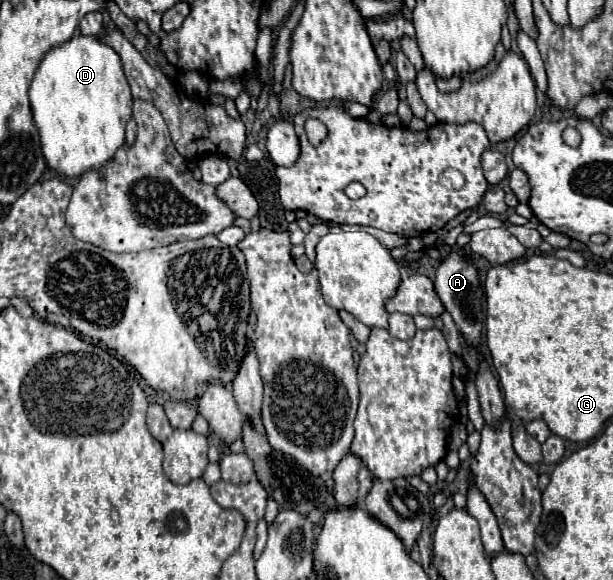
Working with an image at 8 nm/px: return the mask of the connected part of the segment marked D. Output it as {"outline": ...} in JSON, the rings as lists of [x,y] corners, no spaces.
{"outline":[[[74,35],[64,45],[46,53],[30,85],[30,107],[48,169],[66,177],[80,177],[90,169],[100,169],[124,145],[124,127],[132,117],[132,95],[118,53],[96,37]]]}

